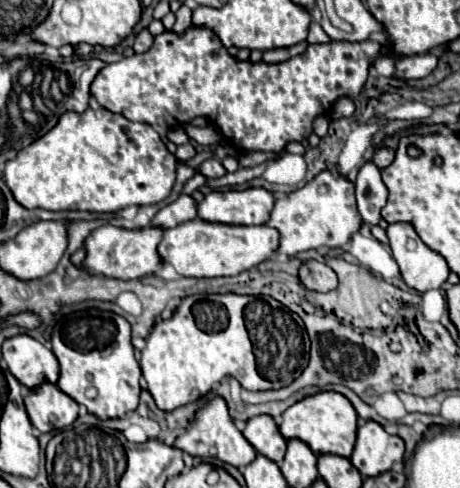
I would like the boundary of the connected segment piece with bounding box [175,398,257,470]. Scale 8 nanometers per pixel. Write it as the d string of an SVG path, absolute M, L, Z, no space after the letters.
M213 398L203 410L197 412L197 416L193 418L191 430L185 432L183 436L177 436L175 440L175 448L187 452L189 456L199 456L199 458L217 458L223 464L231 464L237 470L243 470L247 464L251 464L251 460L255 460L257 452L255 448L243 438L243 434L235 428L233 420L229 418L227 412L227 404L223 398Z

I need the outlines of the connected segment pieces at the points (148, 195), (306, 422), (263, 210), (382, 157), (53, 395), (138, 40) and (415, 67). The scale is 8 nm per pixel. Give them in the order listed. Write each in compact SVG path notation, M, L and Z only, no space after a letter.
M89 108L83 114L65 112L53 132L23 148L15 160L5 166L5 182L15 200L23 208L43 210L89 210L89 212L117 212L123 206L151 206L165 200L173 188L177 158L165 148L159 134L145 122L131 122L109 110L95 112Z
M321 392L315 396L307 396L301 402L293 404L283 416L281 416L281 436L285 440L299 438L303 440L313 454L337 454L343 458L349 458L355 446L355 432L357 432L357 414L351 402L337 394L337 392Z
M263 188L209 192L203 202L197 204L197 216L205 222L229 226L265 224L273 202L273 194Z
M381 148L381 150L377 150L375 156L373 156L373 164L375 164L379 170L383 170L383 168L391 166L393 158L395 158L395 152L393 152L393 150L389 150L389 148Z
M43 384L37 392L25 396L25 408L31 424L39 432L55 432L77 420L79 404L53 384Z
M143 30L135 36L135 44L133 44L135 54L145 54L151 46L153 46L153 36L149 34L149 30Z
M421 54L421 56L403 56L401 60L395 60L395 78L411 80L411 78L425 78L437 68L437 56L433 54Z

